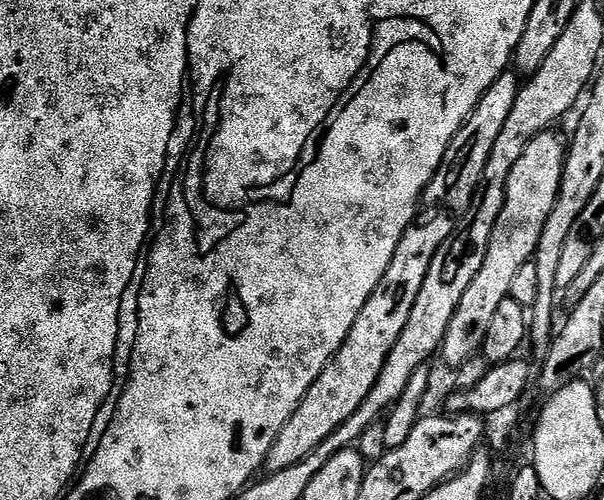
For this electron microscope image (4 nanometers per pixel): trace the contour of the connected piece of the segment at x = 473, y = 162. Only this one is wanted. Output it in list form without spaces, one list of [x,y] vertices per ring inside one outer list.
[[[514,71],[501,73],[497,82],[485,90],[481,102],[477,102],[473,114],[463,123],[449,150],[445,150],[445,158],[423,191],[423,205],[405,230],[389,270],[385,270],[377,290],[373,290],[369,302],[365,302],[361,314],[357,314],[353,330],[349,330],[335,357],[327,363],[325,370],[321,370],[317,382],[309,386],[297,410],[281,434],[277,434],[277,442],[273,442],[267,455],[265,468],[268,473],[297,466],[297,462],[313,454],[313,450],[317,450],[317,446],[321,446],[321,442],[325,442],[325,438],[329,438],[345,418],[353,418],[357,406],[369,398],[369,390],[373,390],[377,374],[381,374],[381,366],[385,366],[385,358],[389,358],[389,350],[397,346],[397,338],[401,338],[401,330],[405,330],[405,322],[409,322],[409,314],[413,314],[413,302],[417,302],[417,294],[421,294],[421,286],[425,286],[425,274],[429,274],[429,266],[437,250],[441,250],[441,246],[455,233],[456,224],[463,219],[471,199],[475,197],[481,174],[485,174],[485,162],[489,162],[493,145],[513,111],[520,87],[520,77]]]

